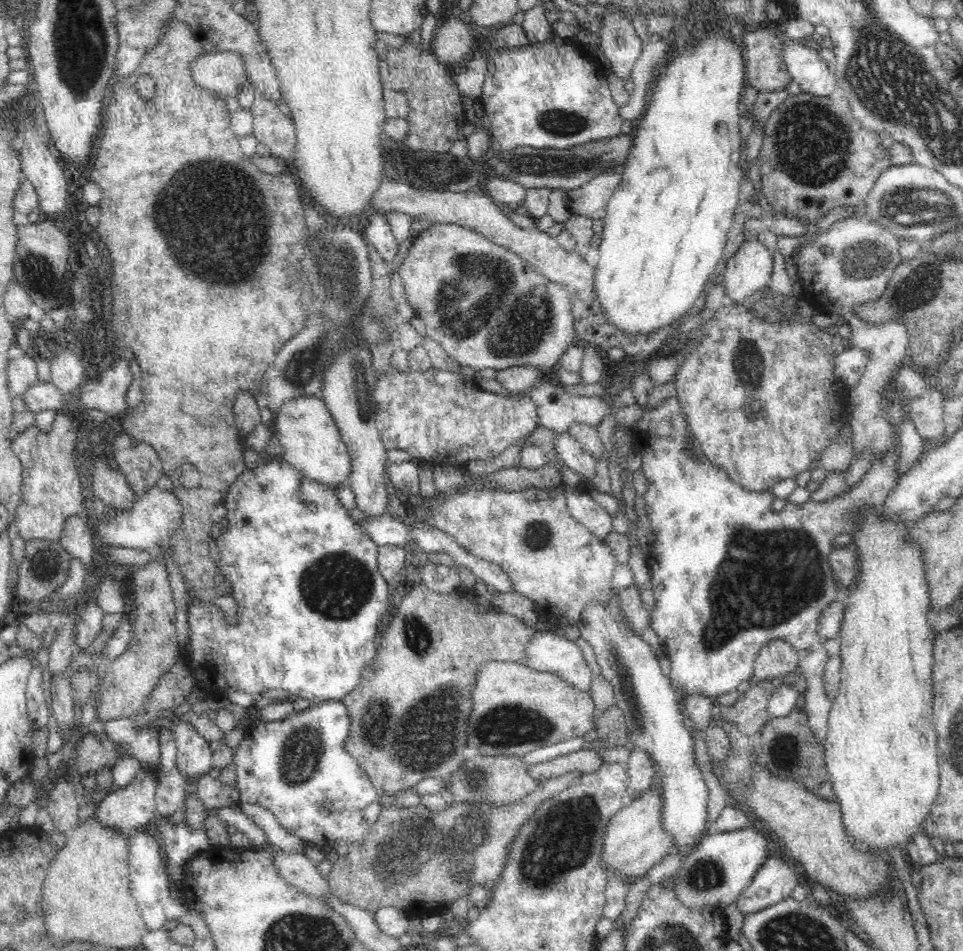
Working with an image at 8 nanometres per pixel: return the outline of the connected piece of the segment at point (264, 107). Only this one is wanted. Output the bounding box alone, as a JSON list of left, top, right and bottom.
[249,92,298,163]

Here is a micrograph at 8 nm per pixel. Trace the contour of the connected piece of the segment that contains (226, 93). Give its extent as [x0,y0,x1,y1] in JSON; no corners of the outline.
[190,53,248,99]

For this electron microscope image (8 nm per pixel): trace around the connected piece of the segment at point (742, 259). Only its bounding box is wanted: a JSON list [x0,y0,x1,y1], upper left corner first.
[722,239,773,304]

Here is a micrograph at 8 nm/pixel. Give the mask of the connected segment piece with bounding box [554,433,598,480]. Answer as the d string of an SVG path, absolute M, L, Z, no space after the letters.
M558 433L554 440L556 458L589 480L595 475L598 464L592 453L584 450L582 445L570 433Z

